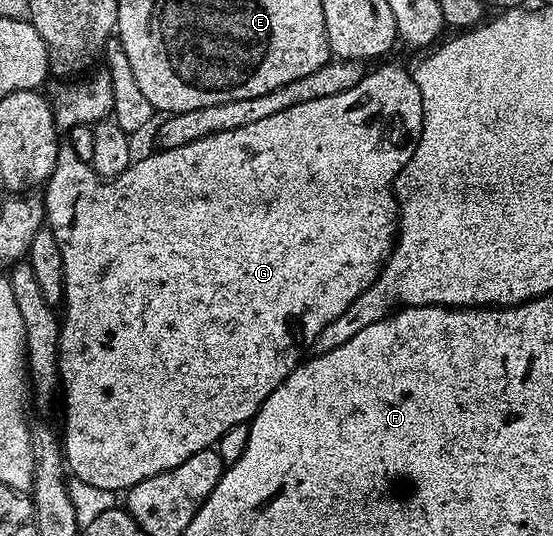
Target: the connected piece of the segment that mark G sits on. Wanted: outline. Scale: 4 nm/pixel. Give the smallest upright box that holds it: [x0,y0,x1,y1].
[45,63,422,493]

